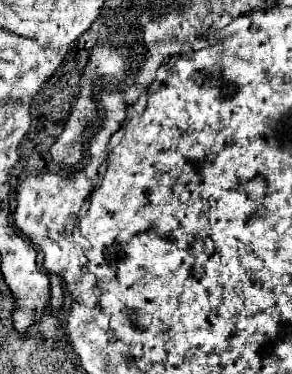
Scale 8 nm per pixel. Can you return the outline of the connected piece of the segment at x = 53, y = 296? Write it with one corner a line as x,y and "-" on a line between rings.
50,275
50,307
54,311
62,307
62,281
56,275

